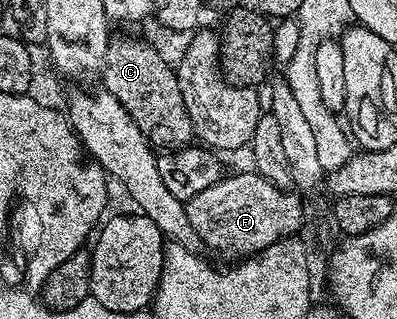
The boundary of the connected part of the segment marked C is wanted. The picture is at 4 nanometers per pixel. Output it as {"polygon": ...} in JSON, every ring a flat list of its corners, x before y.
{"polygon":[[114,36,109,42,109,49,105,52,105,63,100,70,99,76,105,80,104,92,115,95,119,103,135,119,135,127,143,131,143,135,157,151,172,151,180,149,194,140,193,124,191,119,185,114,185,104,183,103,183,91,179,91,177,82,177,70,172,64,165,62,165,57,153,45,148,45,145,41,140,41,137,37,117,37]]}

